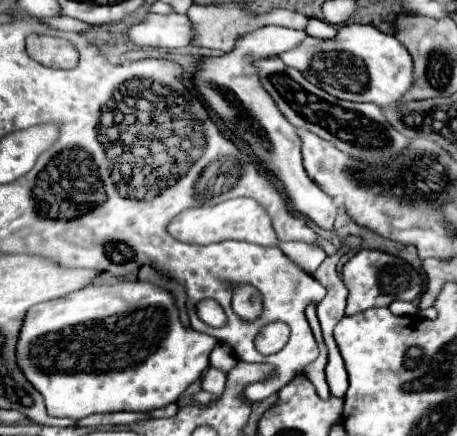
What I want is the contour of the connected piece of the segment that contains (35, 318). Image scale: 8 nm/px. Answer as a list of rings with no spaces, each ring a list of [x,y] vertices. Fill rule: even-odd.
[[[122,280],[116,284],[104,284],[104,286],[88,286],[82,288],[78,292],[72,292],[70,296],[52,300],[52,302],[42,302],[38,306],[32,306],[24,324],[22,324],[22,332],[20,332],[20,340],[16,346],[16,354],[18,354],[18,364],[22,368],[22,372],[28,376],[28,380],[40,390],[40,394],[44,398],[46,410],[52,417],[68,417],[74,420],[80,420],[84,416],[90,416],[94,412],[120,412],[120,410],[132,410],[132,412],[148,412],[154,408],[162,408],[170,402],[176,402],[178,396],[192,384],[196,382],[202,372],[208,368],[208,356],[212,352],[212,348],[216,346],[218,340],[214,340],[208,334],[200,334],[192,328],[186,328],[180,322],[180,314],[176,308],[176,300],[174,296],[158,286],[158,284],[150,284],[150,282],[142,282],[142,280]]]

